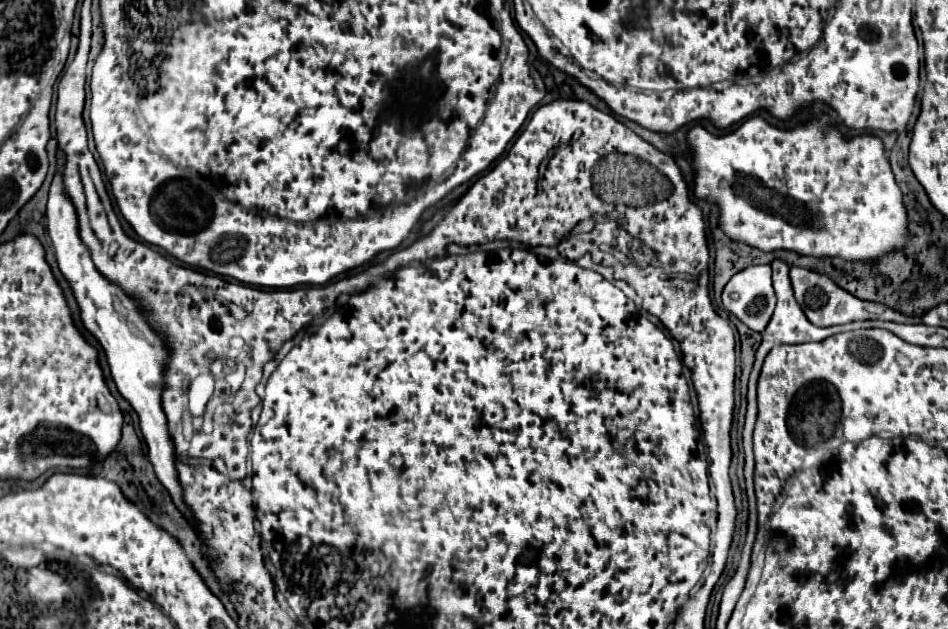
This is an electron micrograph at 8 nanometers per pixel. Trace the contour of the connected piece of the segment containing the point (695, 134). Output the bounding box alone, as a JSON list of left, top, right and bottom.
[687,116,907,260]

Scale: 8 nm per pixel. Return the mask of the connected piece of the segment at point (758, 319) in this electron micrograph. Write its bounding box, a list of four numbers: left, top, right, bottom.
[723,266,775,332]

